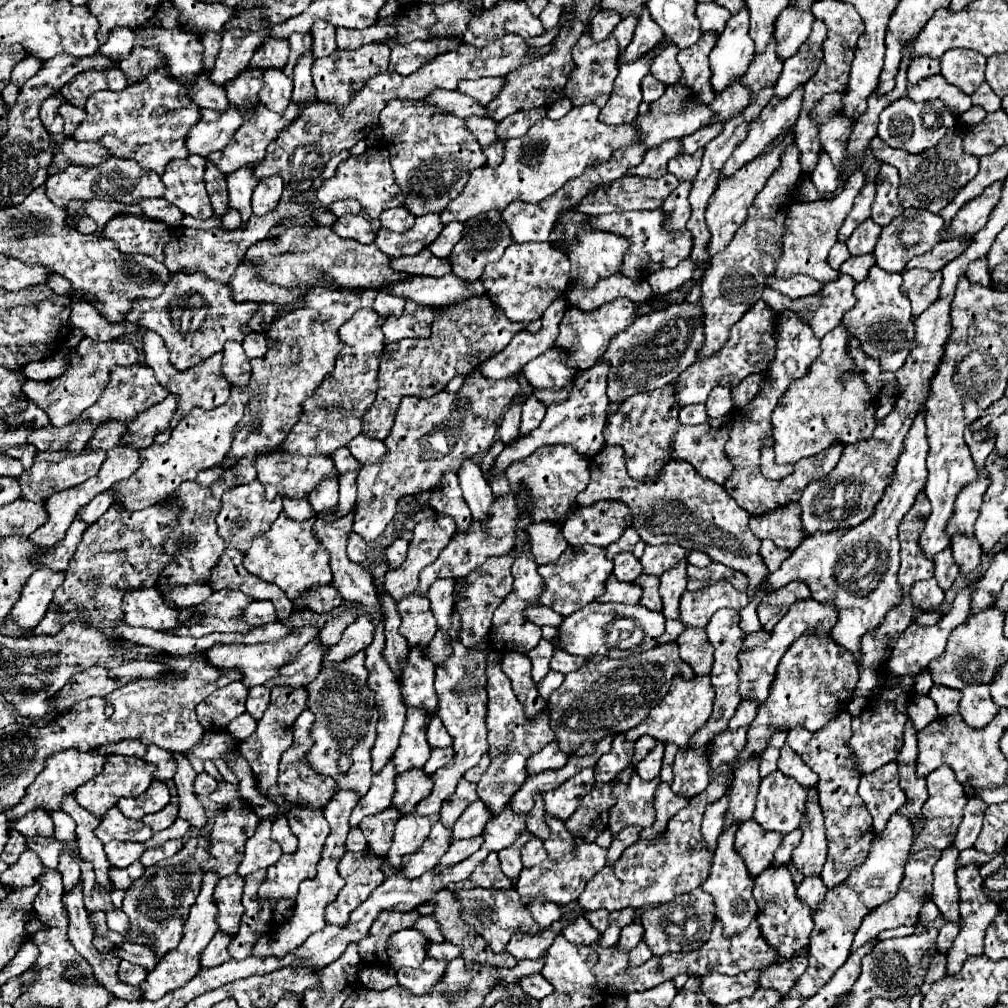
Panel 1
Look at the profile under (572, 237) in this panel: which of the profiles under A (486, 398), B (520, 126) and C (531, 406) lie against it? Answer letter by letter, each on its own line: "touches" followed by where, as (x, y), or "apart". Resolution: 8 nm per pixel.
A: apart
B: apart
C: apart

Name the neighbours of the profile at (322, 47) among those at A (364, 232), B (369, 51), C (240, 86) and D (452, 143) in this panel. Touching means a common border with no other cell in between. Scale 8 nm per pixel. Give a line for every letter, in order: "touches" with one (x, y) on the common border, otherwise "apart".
A: apart
B: touches (327, 55)
C: apart
D: apart

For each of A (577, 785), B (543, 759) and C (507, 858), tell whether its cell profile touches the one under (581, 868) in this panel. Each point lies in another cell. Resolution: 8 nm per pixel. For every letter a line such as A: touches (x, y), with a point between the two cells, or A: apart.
A: touches (554, 816)
B: apart
C: touches (518, 874)

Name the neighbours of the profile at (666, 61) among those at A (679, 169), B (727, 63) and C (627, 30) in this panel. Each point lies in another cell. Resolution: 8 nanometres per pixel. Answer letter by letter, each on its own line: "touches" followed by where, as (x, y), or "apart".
A: apart
B: apart
C: apart

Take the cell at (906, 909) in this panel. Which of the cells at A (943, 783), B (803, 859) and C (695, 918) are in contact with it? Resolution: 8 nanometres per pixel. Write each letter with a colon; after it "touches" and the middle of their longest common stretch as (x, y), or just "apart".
A: touches (924, 848)
B: apart
C: apart

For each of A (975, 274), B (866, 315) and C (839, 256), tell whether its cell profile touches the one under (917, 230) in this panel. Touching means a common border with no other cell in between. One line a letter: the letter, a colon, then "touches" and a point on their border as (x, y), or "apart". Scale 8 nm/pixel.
A: apart
B: touches (886, 269)
C: apart

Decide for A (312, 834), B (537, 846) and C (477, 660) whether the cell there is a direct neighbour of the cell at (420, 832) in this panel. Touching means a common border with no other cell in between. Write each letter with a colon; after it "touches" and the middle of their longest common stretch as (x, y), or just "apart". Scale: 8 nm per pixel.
A: apart
B: apart
C: touches (424, 815)

